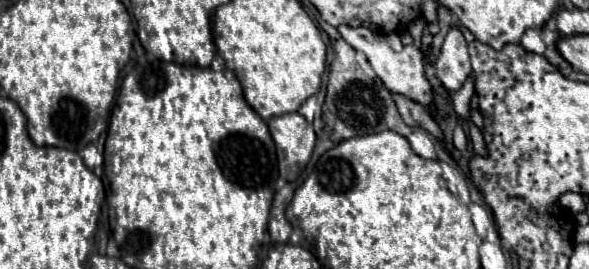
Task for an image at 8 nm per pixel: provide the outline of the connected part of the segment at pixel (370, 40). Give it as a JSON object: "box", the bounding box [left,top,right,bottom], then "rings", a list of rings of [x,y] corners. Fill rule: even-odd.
{"box":[337,18,433,108],"rings":[[[419,18],[411,22],[408,29],[418,29],[414,35],[414,42],[411,46],[405,46],[403,52],[393,52],[391,46],[385,42],[385,38],[369,28],[351,28],[351,26],[345,26],[341,24],[337,30],[339,34],[343,36],[343,40],[347,44],[351,44],[355,50],[363,52],[373,68],[373,72],[383,80],[383,84],[387,86],[387,90],[391,92],[399,92],[415,102],[421,102],[425,108],[431,108],[431,102],[433,102],[433,90],[431,90],[431,84],[429,80],[425,78],[425,66],[423,66],[423,52],[421,52],[421,38],[424,29],[425,20]]]}

